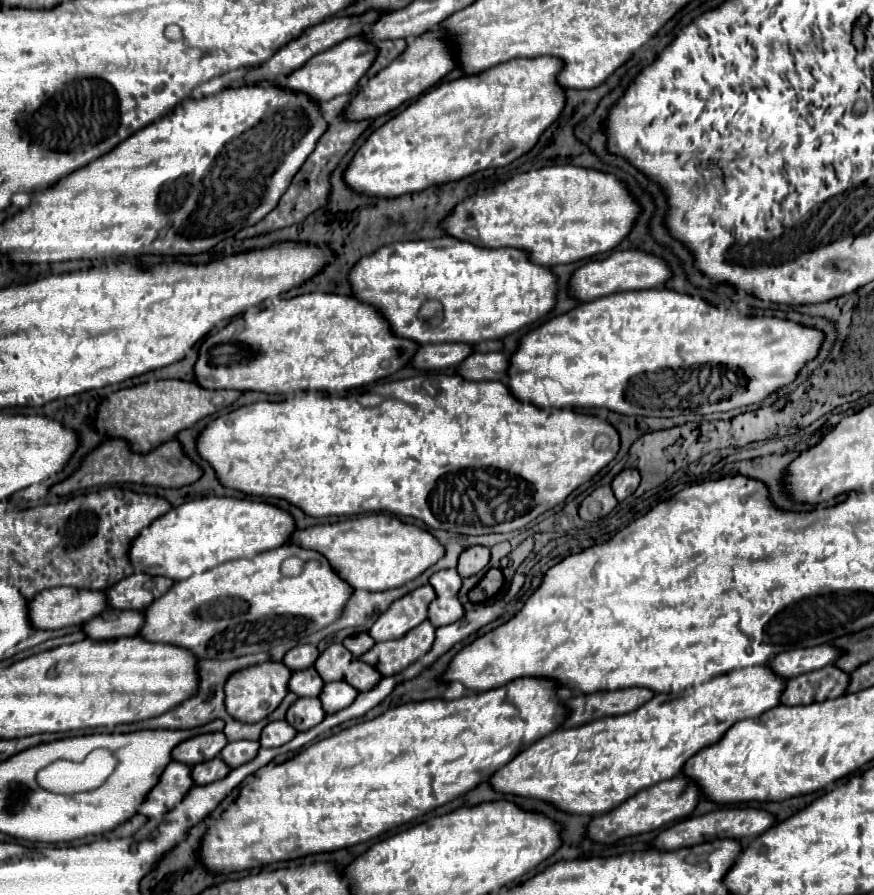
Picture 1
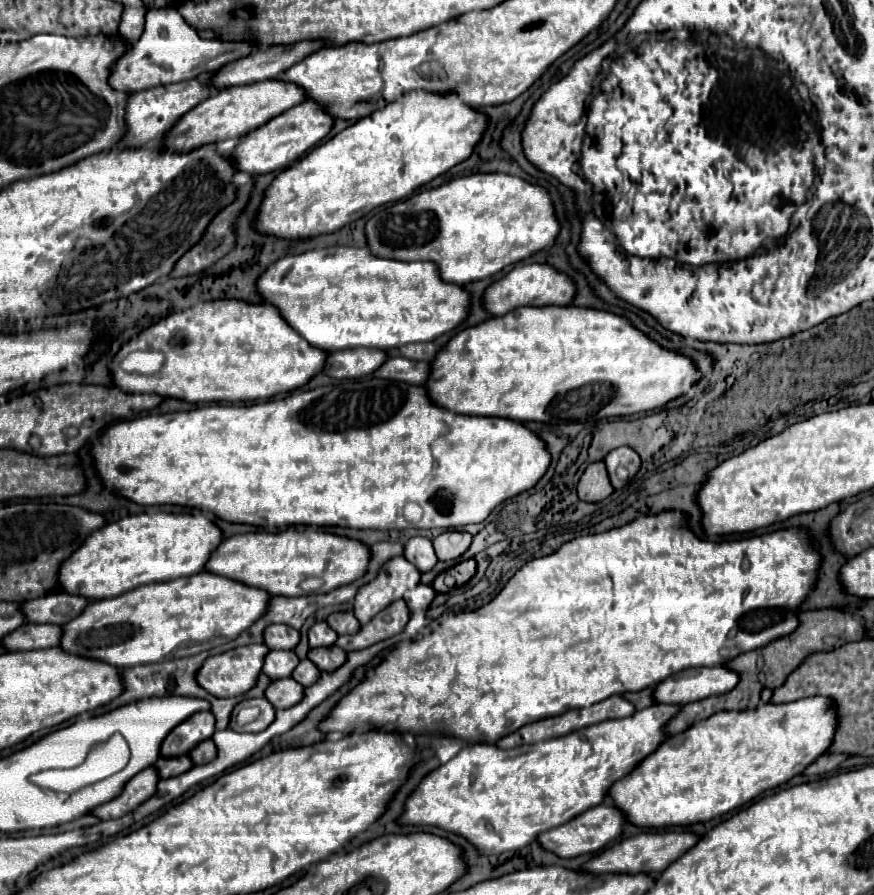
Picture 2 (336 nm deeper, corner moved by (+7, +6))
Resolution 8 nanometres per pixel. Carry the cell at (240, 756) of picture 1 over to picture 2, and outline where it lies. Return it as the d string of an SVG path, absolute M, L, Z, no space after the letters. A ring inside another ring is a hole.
M205 740L205 742L197 744L187 756L193 760L193 764L207 764L209 760L213 760L213 756L217 756L217 748L215 748L213 740Z

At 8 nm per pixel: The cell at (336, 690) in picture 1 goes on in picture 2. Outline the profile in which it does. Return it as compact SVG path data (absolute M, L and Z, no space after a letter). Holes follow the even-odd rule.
M301 660L299 666L293 670L291 674L299 684L303 686L309 686L309 684L315 684L317 682L317 676L319 676L319 670L315 668L315 664L311 660Z

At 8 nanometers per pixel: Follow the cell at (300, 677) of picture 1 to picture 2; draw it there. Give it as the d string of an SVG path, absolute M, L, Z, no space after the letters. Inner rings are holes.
M271 650L267 656L265 656L265 662L263 662L263 672L271 678L271 680L277 680L277 678L289 678L293 668L299 664L299 658L295 656L293 650L285 652L285 650Z

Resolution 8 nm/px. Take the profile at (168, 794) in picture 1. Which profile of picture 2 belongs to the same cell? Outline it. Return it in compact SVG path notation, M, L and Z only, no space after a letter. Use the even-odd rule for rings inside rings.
M153 766L145 768L143 772L139 772L125 784L125 788L121 790L119 796L97 806L95 810L91 810L91 814L97 816L99 820L113 820L113 818L121 818L121 816L133 812L137 808L137 804L141 804L149 796L153 796L153 790L157 788L157 780L159 780L157 770Z

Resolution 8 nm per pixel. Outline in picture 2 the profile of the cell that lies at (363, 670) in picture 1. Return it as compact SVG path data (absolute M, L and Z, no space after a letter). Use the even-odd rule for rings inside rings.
M327 646L327 648L313 648L309 650L307 658L321 670L321 672L333 672L341 664L345 664L345 652L337 646Z

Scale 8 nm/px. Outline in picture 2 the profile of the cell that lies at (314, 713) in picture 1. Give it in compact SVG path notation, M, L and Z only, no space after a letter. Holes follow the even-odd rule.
M281 678L281 680L273 680L267 690L265 690L265 698L277 708L291 708L291 704L297 704L297 700L301 700L301 692L303 686L297 684L293 678Z

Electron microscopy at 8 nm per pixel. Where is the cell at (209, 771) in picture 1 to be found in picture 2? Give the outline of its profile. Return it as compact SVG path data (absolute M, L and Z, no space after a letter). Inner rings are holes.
M161 756L153 766L155 766L159 778L171 778L171 776L179 776L179 774L187 772L193 766L193 762L189 760L189 756L175 756L175 758Z

